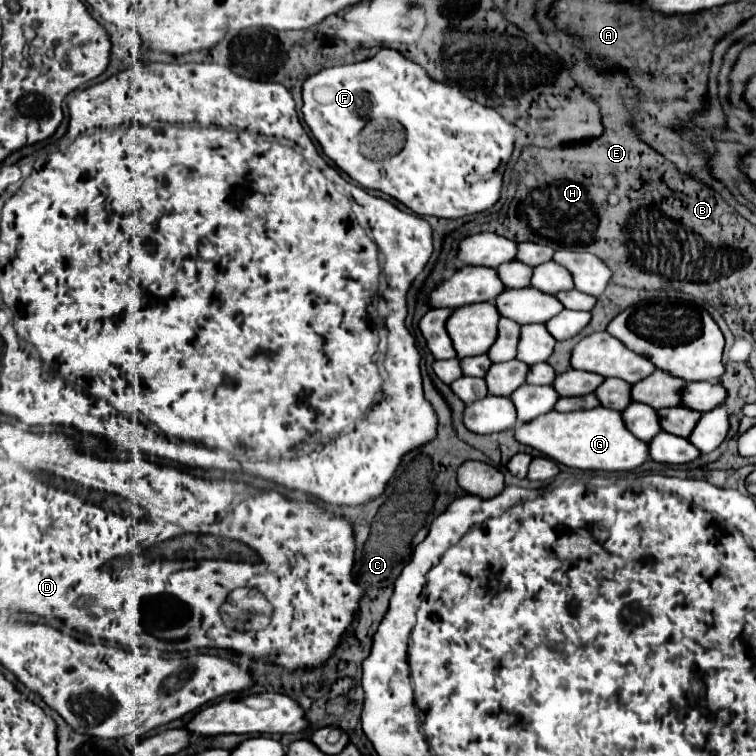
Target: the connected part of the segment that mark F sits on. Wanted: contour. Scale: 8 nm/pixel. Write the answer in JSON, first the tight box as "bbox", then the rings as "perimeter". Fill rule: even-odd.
{"bbox":[302,48,518,218],"perimeter":[[[382,48],[374,58],[368,58],[368,60],[362,60],[362,62],[356,62],[356,64],[346,64],[346,66],[334,66],[334,68],[324,68],[324,70],[320,70],[318,74],[314,74],[314,76],[310,76],[306,82],[304,82],[304,86],[302,86],[302,98],[304,98],[304,106],[302,106],[302,114],[304,114],[304,122],[310,126],[310,130],[312,130],[312,134],[314,134],[314,138],[322,144],[322,150],[324,150],[324,154],[328,156],[328,158],[332,158],[344,172],[348,172],[350,174],[350,178],[352,180],[356,180],[356,182],[360,182],[364,188],[368,188],[368,190],[380,190],[380,192],[384,192],[384,194],[388,194],[388,196],[392,196],[392,198],[396,198],[398,202],[402,202],[404,206],[408,206],[412,212],[416,212],[416,214],[420,214],[420,216],[438,216],[438,218],[462,218],[462,216],[470,216],[470,214],[478,214],[478,212],[484,212],[484,210],[488,210],[488,208],[492,208],[498,200],[500,200],[500,194],[502,194],[502,178],[504,178],[504,172],[502,172],[502,168],[506,170],[506,164],[510,162],[510,158],[512,158],[512,152],[514,152],[514,140],[516,140],[516,136],[518,136],[518,128],[516,126],[512,126],[510,124],[510,120],[506,120],[506,118],[502,118],[502,114],[498,114],[494,108],[488,108],[488,106],[482,106],[482,104],[478,104],[478,102],[474,102],[474,100],[470,100],[470,98],[464,98],[464,94],[458,90],[458,86],[450,86],[450,84],[446,84],[446,82],[438,82],[438,80],[434,80],[434,78],[430,78],[430,74],[426,74],[426,70],[420,66],[420,64],[416,64],[416,62],[412,62],[412,60],[408,60],[408,58],[404,58],[404,54],[402,52],[398,52],[398,50],[392,50],[392,48]],[[398,128],[400,128],[400,132],[402,132],[402,150],[396,154],[396,156],[390,156],[390,158],[384,158],[384,160],[370,160],[370,158],[366,158],[366,156],[362,156],[362,154],[366,154],[366,150],[372,150],[374,152],[374,156],[382,156],[382,144],[388,144],[388,134],[390,136],[398,136]]]}

